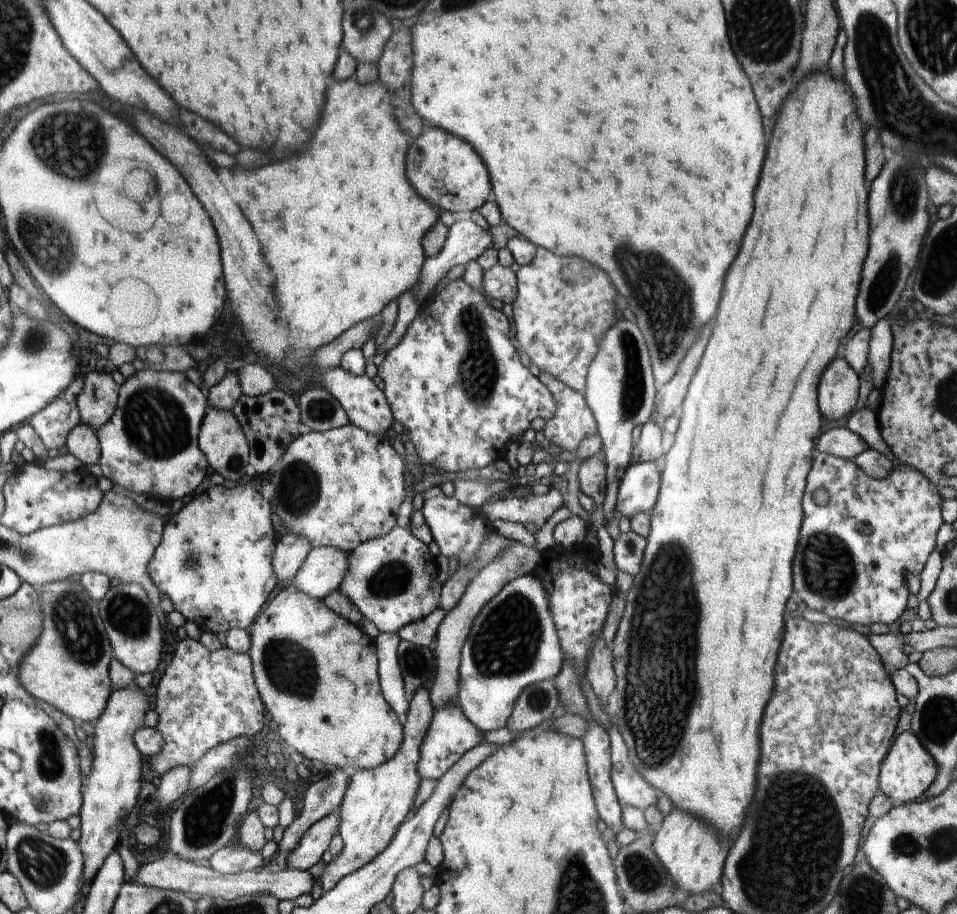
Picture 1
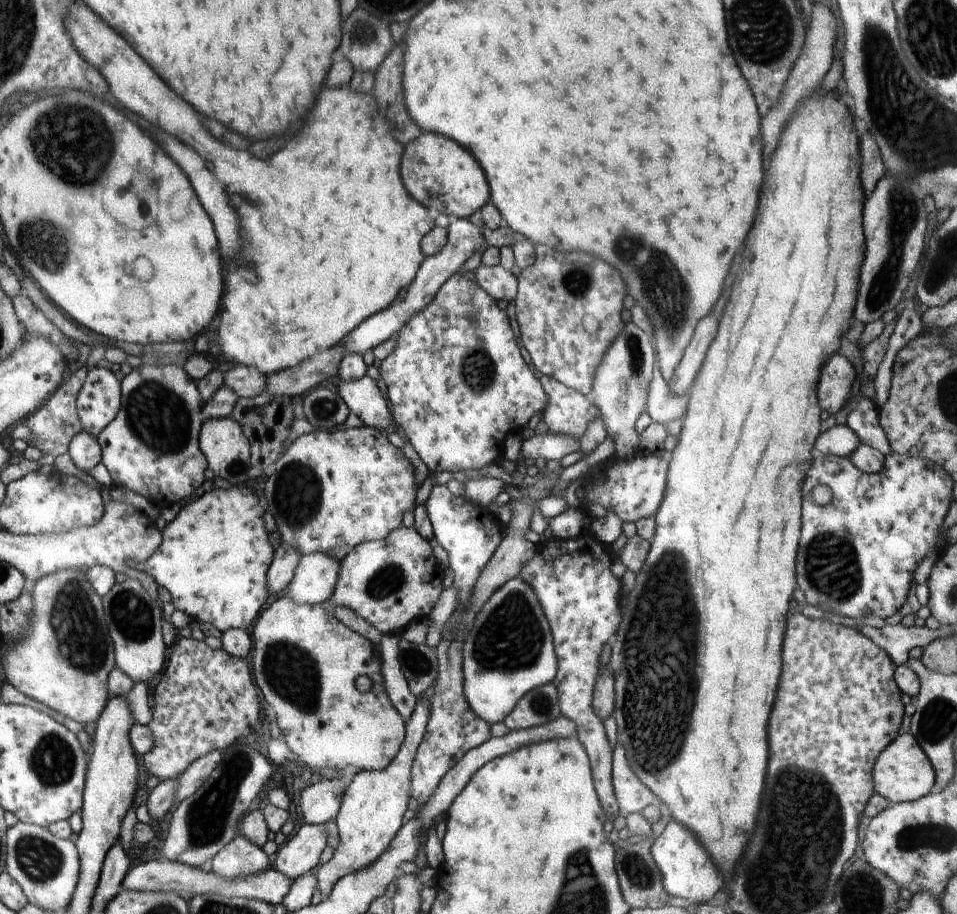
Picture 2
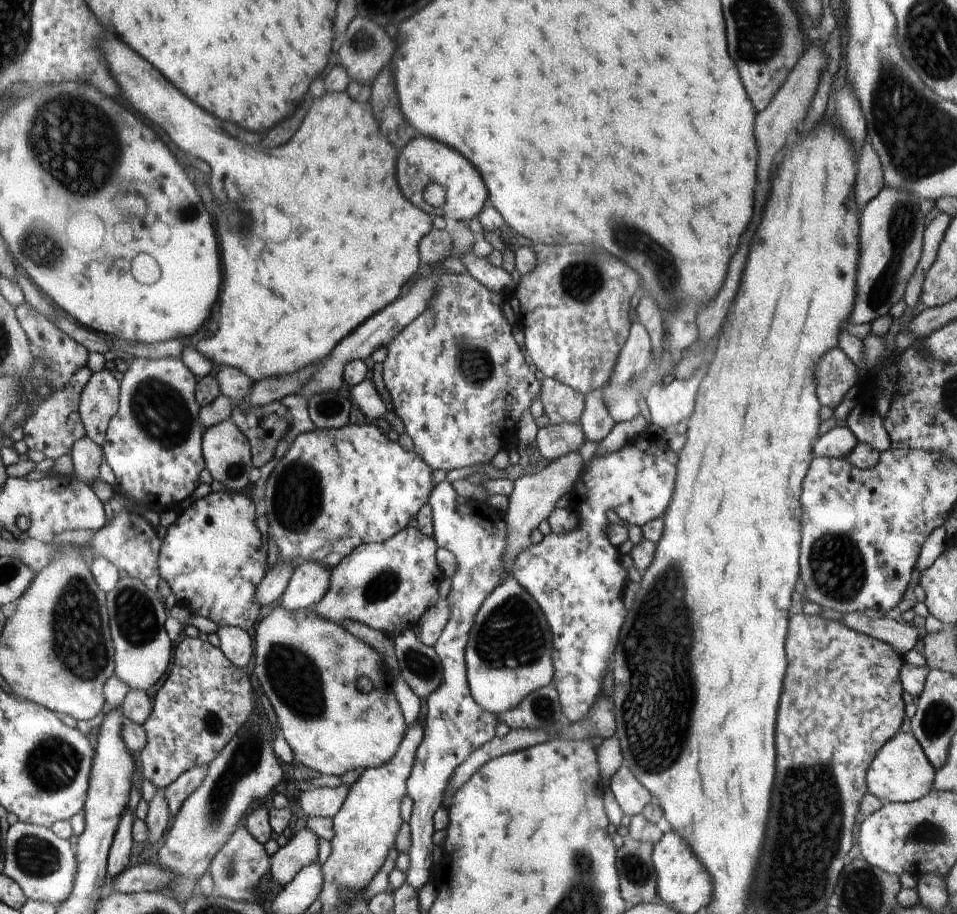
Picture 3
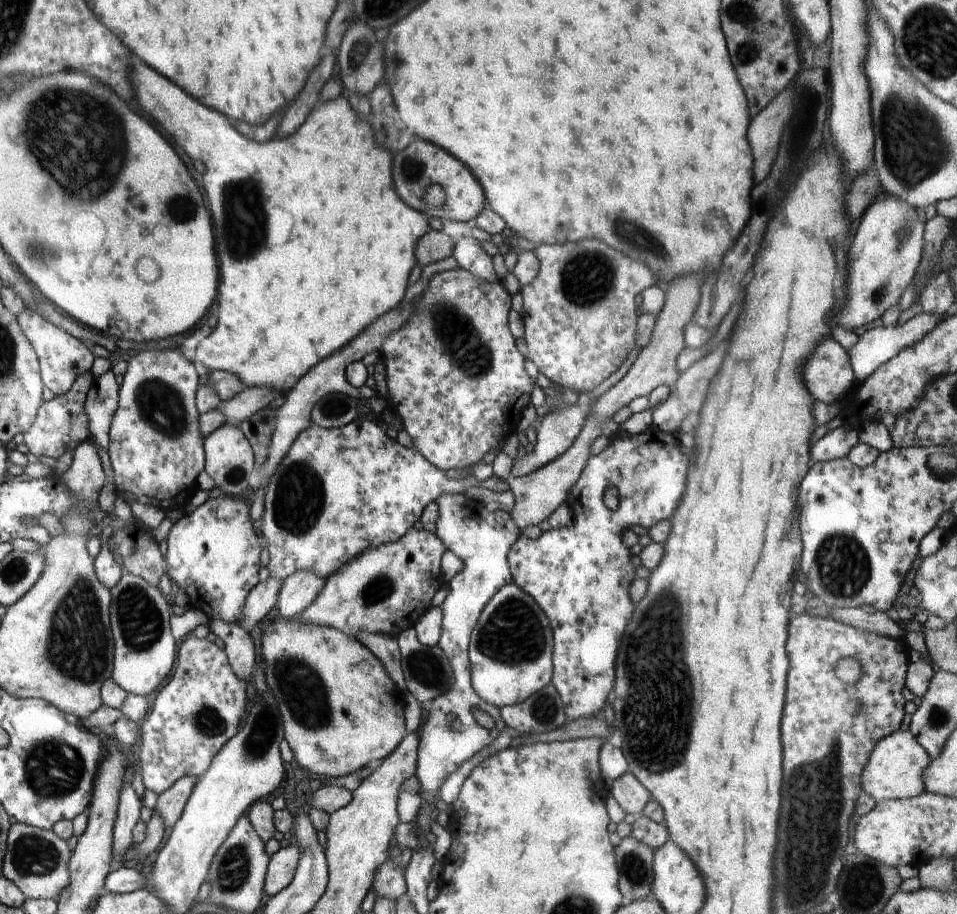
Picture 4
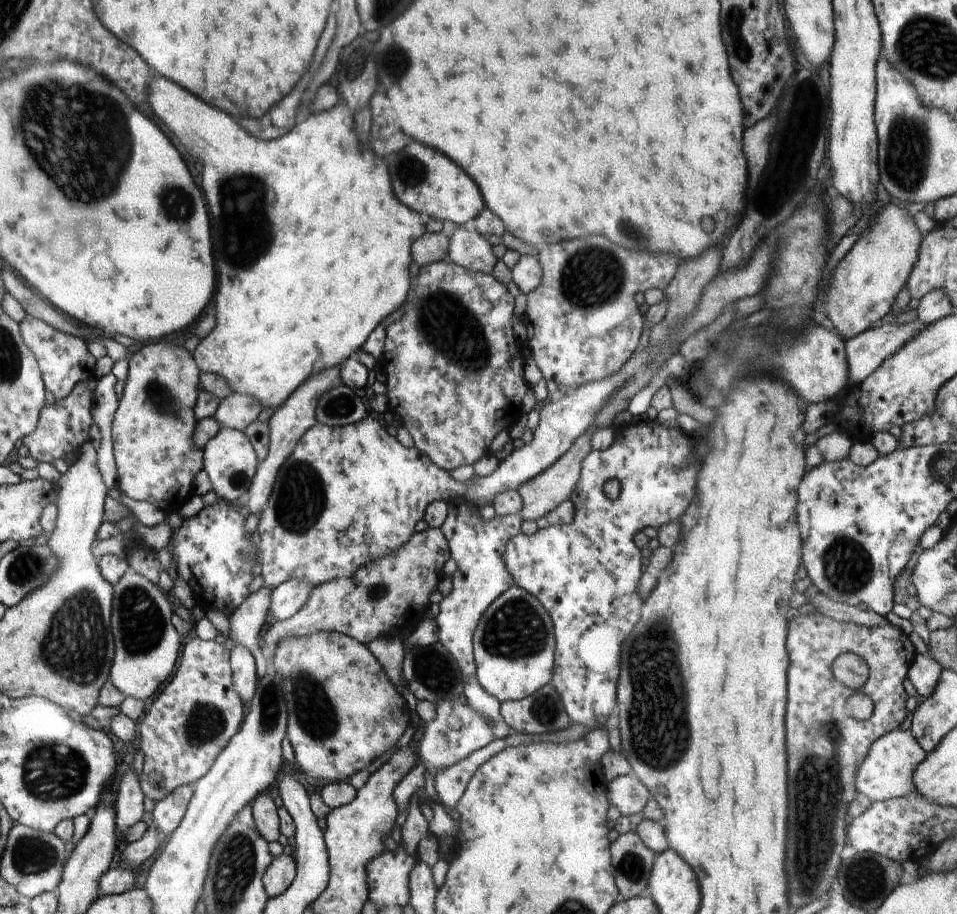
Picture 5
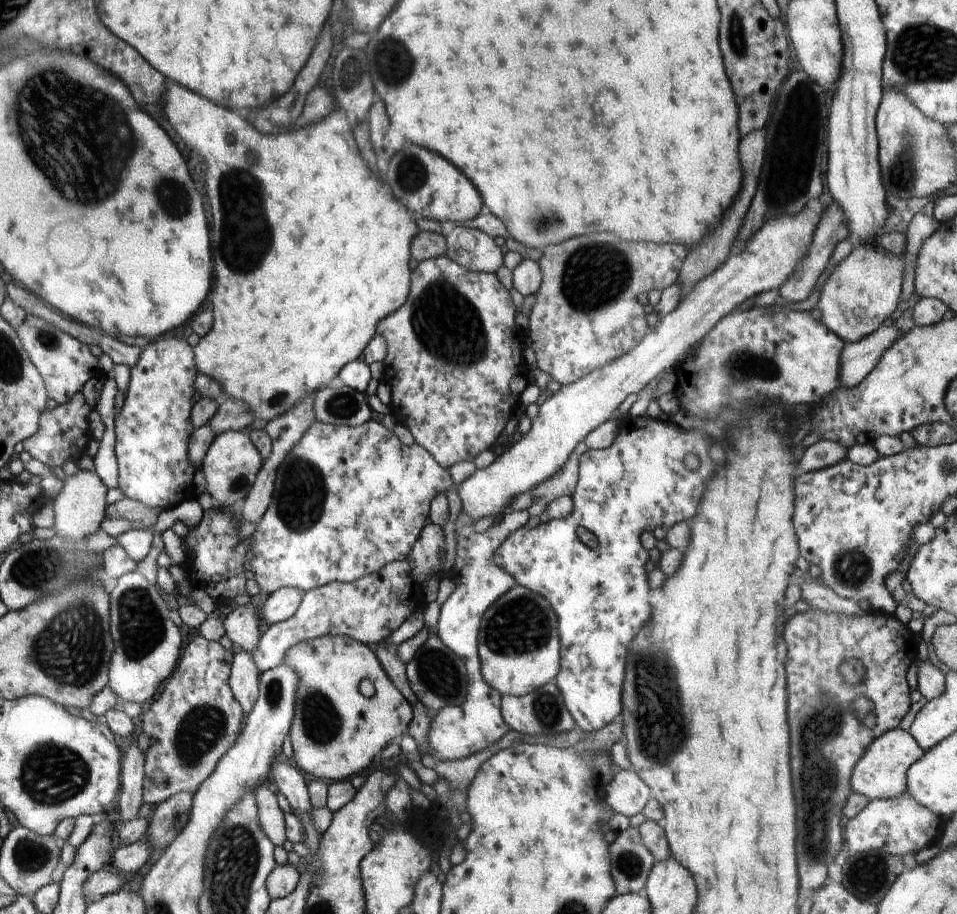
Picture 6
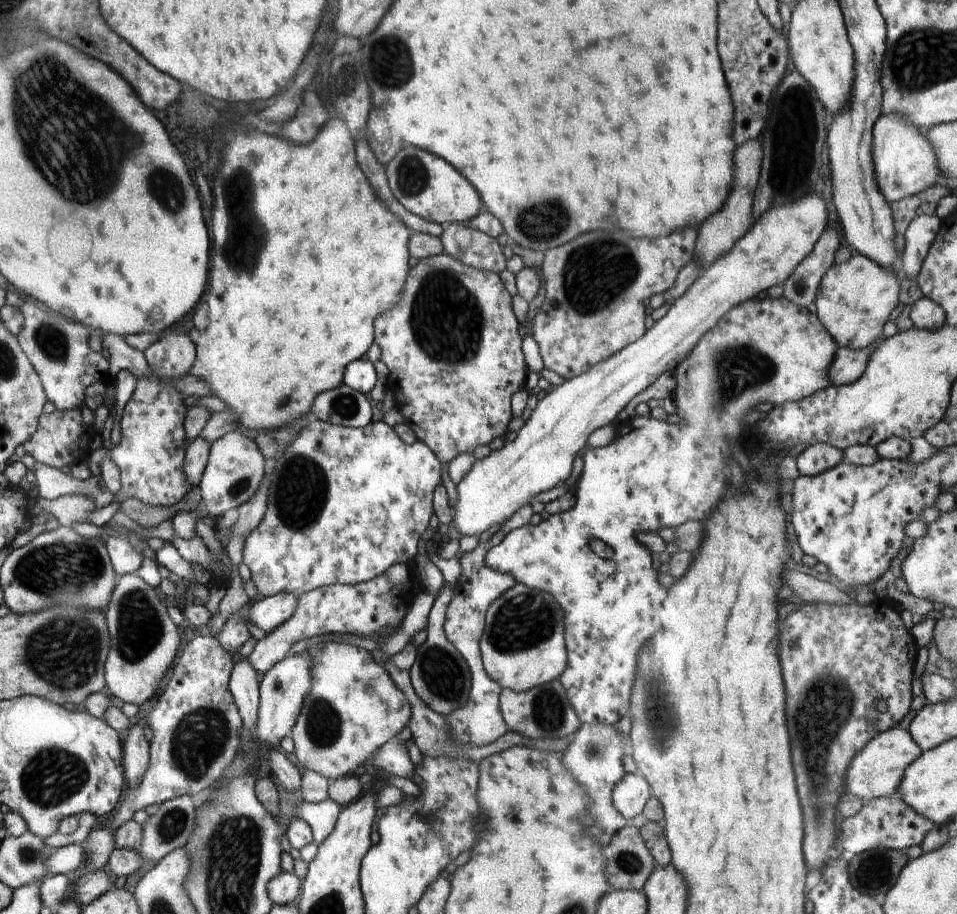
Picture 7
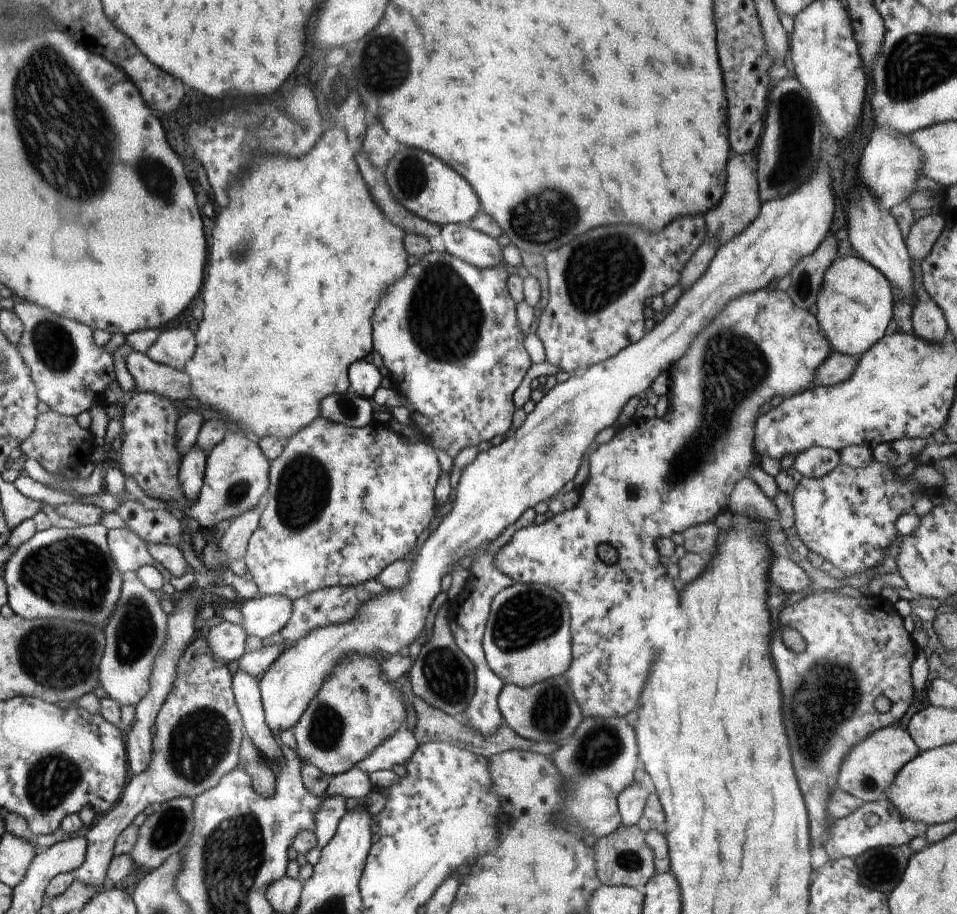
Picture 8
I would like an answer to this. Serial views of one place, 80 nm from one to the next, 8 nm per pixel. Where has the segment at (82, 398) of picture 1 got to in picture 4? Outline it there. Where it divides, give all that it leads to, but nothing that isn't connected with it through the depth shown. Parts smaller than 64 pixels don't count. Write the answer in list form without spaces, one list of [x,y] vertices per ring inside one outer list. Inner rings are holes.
[[[110,368],[96,377],[87,392],[84,408],[89,422],[90,440],[107,446],[112,417],[119,405],[119,385]]]

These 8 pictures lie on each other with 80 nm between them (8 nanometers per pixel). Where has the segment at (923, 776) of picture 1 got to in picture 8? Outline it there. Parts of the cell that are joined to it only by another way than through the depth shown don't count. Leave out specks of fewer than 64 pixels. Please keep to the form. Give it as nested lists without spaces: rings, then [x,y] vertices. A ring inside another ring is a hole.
[[[899,725],[877,730],[847,754],[838,775],[837,788],[851,794],[861,803],[880,800],[884,798],[885,790],[892,784],[899,769],[916,758],[920,752],[915,740]]]

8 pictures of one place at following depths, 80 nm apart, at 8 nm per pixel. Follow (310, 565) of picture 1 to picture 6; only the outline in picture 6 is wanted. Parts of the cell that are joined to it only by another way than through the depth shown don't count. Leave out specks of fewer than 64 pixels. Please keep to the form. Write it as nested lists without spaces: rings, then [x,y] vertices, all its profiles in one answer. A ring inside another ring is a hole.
[[[282,587],[261,600],[260,616],[271,624],[285,621],[294,616],[304,593],[294,587]]]

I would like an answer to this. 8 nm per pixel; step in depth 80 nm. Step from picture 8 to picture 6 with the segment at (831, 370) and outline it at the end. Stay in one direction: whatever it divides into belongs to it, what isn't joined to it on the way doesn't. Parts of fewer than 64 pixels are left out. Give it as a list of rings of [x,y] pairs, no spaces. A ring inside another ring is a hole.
[[[894,324],[880,325],[867,337],[845,343],[840,359],[840,386],[854,388],[868,376],[901,333]]]

